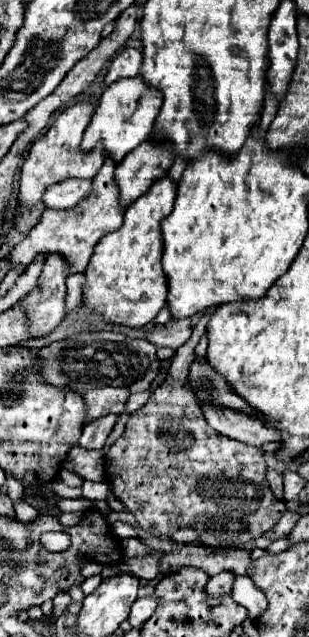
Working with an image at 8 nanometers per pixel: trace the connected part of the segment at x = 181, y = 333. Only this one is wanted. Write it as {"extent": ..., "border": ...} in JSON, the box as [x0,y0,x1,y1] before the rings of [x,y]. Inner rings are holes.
{"extent":[147,319,191,347],"border":[[[169,319],[165,325],[153,325],[151,331],[147,331],[147,341],[151,341],[157,347],[181,347],[191,337],[191,321],[189,319]]]}

